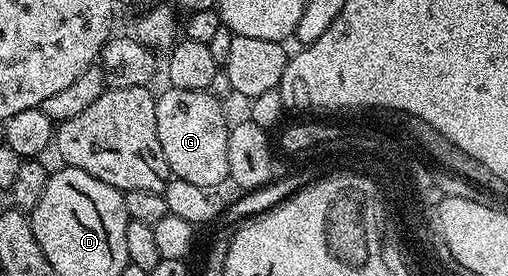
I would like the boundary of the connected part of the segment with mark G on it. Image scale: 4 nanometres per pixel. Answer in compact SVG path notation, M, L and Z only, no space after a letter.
M169 87L168 92L156 96L156 129L158 142L162 142L162 154L168 163L169 173L175 179L194 182L194 186L216 188L228 175L228 130L229 121L224 121L224 112L220 104L211 95L211 91L191 92Z

